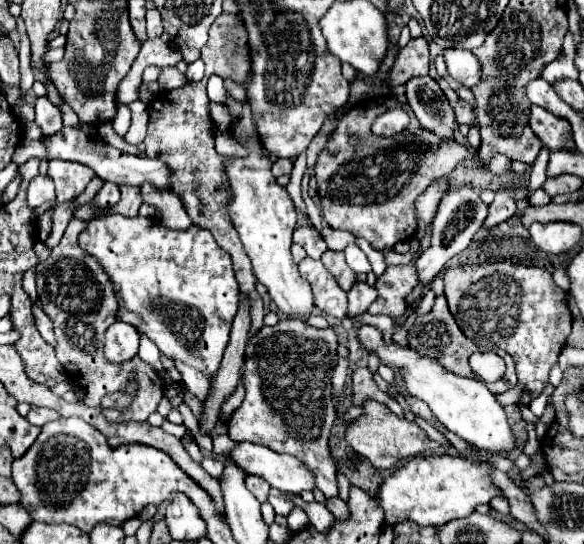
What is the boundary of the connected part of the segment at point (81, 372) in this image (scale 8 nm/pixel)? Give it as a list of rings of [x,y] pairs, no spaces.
[[[73,218],[61,242],[51,250],[51,256],[45,260],[47,268],[37,270],[37,294],[45,314],[55,324],[55,338],[57,338],[55,352],[71,384],[85,390],[83,402],[87,406],[97,408],[103,396],[121,392],[127,386],[127,382],[133,378],[137,382],[137,394],[133,404],[129,404],[125,410],[107,410],[105,416],[115,422],[119,418],[123,418],[123,422],[147,420],[147,416],[157,410],[159,400],[165,396],[163,378],[149,364],[141,362],[137,356],[127,364],[109,364],[105,360],[103,340],[105,340],[105,330],[115,322],[117,298],[99,262],[93,260],[87,252],[79,250],[77,236],[83,230],[83,226],[85,222]]]

